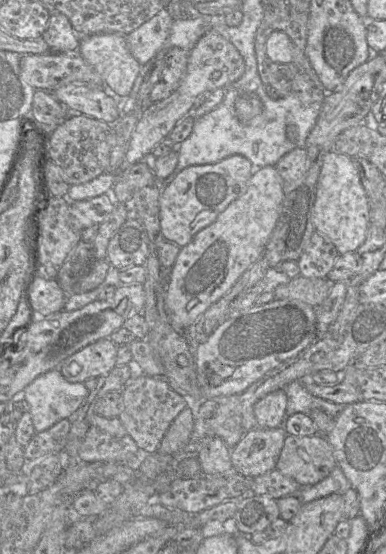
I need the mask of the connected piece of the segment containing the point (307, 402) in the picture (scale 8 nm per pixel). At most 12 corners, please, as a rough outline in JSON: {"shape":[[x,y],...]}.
{"shape":[[301,380],[283,388],[286,418],[319,409],[336,417],[347,404],[309,393]]}

